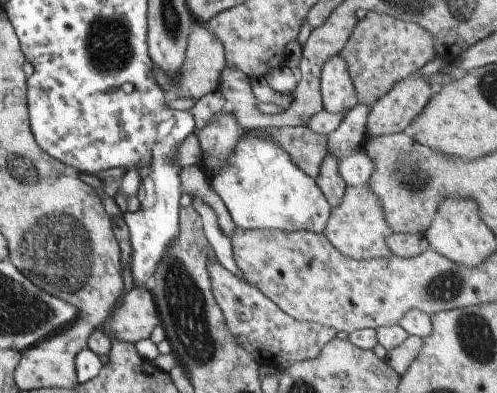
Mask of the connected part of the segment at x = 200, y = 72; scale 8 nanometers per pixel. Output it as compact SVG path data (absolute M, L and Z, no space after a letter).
M194 20L192 23L192 32L188 37L188 46L186 51L186 62L182 64L180 74L176 76L168 76L166 72L162 72L156 64L152 65L154 72L154 80L156 84L164 90L168 97L192 98L198 100L210 92L218 91L220 84L220 74L226 67L226 54L224 54L224 44L208 32L208 27L205 23L199 23Z

